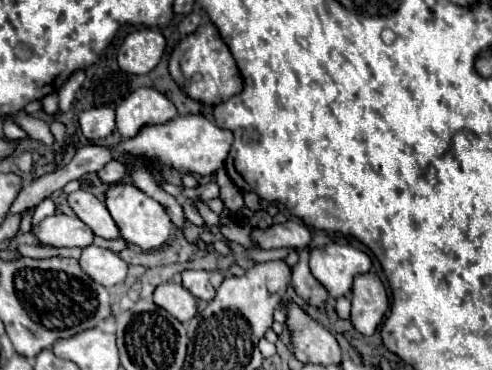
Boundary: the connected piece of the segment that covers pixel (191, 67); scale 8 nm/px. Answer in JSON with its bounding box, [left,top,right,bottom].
[171,23,243,105]

